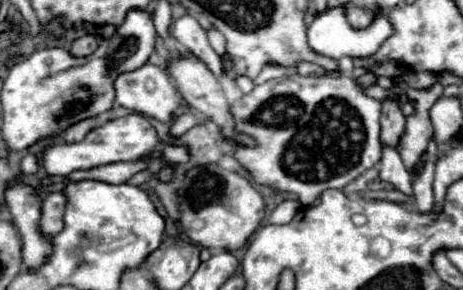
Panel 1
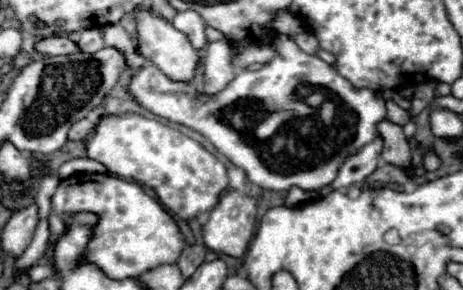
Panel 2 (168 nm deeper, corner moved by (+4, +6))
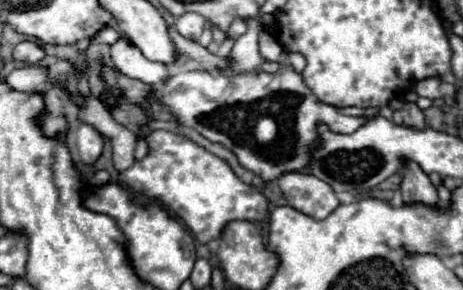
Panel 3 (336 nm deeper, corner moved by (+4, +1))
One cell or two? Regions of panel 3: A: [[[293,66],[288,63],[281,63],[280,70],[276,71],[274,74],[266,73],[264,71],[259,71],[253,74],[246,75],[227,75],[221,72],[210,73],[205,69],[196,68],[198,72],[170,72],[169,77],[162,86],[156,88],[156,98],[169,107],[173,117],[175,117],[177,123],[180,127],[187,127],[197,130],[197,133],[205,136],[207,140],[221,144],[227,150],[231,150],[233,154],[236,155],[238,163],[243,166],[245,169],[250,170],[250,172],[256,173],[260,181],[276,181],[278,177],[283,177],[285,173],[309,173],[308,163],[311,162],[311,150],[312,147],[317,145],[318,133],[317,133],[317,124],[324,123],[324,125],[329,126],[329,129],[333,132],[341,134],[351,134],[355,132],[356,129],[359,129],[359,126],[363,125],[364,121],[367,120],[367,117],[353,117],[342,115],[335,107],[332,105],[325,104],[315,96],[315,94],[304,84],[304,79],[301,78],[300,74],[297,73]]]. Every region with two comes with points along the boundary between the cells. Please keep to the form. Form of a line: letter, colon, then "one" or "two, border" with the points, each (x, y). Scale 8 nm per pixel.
A: one

